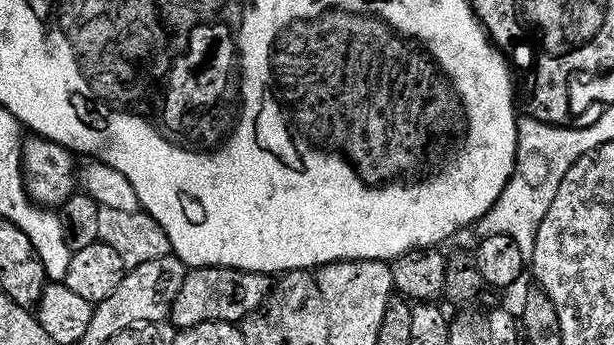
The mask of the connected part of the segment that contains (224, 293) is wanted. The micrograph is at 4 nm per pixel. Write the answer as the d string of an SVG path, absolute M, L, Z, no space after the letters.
M195 267L187 274L184 286L180 288L180 297L176 297L176 301L172 305L169 322L175 323L175 328L178 329L195 327L205 323L241 325L248 316L256 313L256 309L260 309L260 305L264 305L264 301L274 289L274 284L275 280L271 276L255 271L237 271L231 267Z

